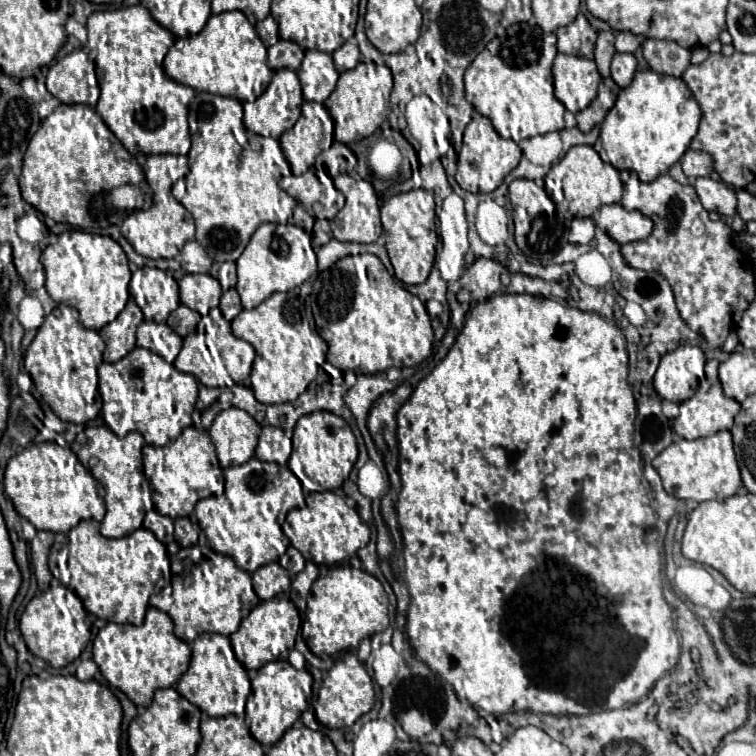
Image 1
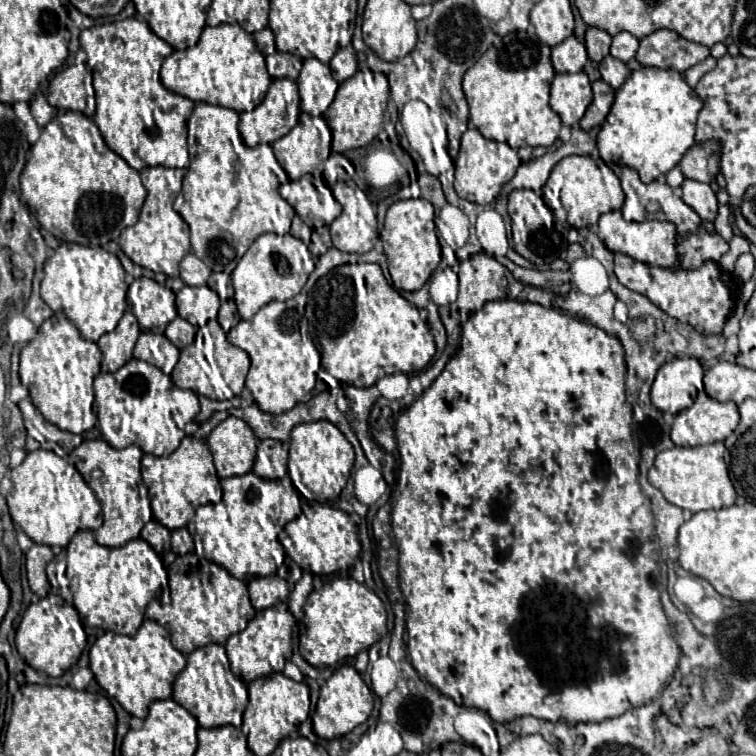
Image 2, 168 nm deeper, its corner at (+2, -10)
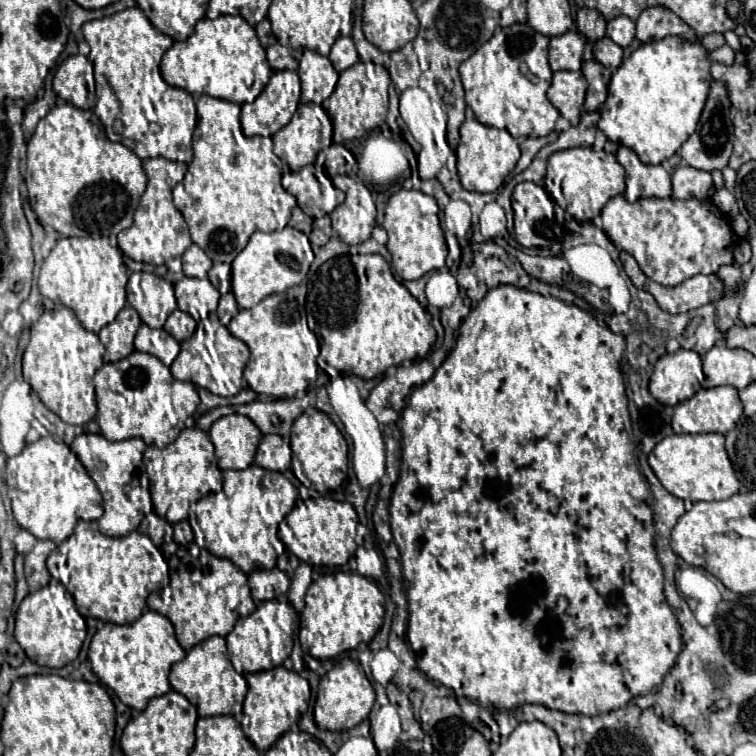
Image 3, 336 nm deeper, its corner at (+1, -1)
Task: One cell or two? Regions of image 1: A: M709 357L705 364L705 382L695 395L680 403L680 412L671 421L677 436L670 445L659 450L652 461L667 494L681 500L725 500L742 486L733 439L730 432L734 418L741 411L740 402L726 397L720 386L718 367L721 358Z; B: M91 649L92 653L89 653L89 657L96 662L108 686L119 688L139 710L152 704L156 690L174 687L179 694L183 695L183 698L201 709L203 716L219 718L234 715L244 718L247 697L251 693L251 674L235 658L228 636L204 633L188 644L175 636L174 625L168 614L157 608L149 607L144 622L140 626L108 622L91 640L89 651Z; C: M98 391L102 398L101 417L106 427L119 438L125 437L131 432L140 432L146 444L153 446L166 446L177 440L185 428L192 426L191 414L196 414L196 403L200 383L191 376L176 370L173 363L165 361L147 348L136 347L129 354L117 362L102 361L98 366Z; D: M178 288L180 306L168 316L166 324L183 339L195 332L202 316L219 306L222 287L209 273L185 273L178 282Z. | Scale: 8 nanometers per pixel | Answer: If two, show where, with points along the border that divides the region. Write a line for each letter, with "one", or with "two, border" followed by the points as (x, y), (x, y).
A: two, border (729, 431), (722, 429), (710, 435), (694, 439), (677, 437)
B: two, border (191, 644), (192, 652), (188, 665), (174, 687)
C: one
D: two, border (180, 304), (183, 303), (194, 309), (201, 317)

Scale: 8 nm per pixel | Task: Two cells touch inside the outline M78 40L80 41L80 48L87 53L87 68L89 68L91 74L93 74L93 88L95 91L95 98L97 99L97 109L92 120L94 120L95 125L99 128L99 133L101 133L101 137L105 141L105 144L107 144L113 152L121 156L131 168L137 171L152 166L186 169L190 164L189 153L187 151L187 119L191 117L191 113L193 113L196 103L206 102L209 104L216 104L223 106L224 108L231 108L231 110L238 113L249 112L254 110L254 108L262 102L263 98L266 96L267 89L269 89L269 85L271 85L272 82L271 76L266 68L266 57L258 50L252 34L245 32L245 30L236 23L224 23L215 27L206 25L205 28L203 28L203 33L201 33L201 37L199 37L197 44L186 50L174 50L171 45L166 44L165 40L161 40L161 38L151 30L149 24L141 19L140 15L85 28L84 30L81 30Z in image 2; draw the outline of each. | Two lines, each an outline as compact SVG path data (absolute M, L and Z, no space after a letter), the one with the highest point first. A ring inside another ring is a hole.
M140 15L85 28L81 30L78 40L80 48L87 53L87 68L93 74L97 109L92 120L99 128L105 144L137 171L152 166L186 169L190 164L187 151L187 119L191 117L196 102L171 92L160 80L161 66L174 48L161 40Z
M224 23L220 26L205 26L197 44L186 50L174 50L165 58L160 70L160 80L165 88L193 102L206 102L224 108L231 108L238 113L254 110L266 96L271 85L271 76L266 68L266 57L261 53L252 34L245 32L239 24Z

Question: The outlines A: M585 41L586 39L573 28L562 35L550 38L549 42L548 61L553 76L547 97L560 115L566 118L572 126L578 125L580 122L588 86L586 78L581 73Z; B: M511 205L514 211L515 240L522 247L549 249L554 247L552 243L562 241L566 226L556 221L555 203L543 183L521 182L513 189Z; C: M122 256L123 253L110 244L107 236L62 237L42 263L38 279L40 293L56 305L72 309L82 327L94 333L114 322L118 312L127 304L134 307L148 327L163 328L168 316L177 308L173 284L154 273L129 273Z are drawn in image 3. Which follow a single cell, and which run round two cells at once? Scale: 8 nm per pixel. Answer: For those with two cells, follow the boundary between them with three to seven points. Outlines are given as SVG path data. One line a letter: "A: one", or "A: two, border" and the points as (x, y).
A: two, border (580, 70), (562, 69), (553, 72)
B: one
C: two, border (130, 273), (125, 285), (127, 303)

